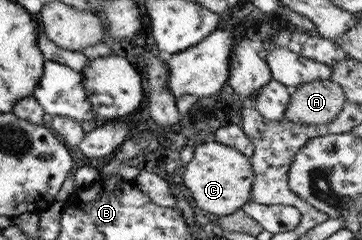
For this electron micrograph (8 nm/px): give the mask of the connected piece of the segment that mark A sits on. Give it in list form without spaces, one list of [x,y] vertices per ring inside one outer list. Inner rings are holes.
[[[313,80],[291,88],[283,118],[297,124],[327,124],[343,106],[341,87],[330,80]]]

